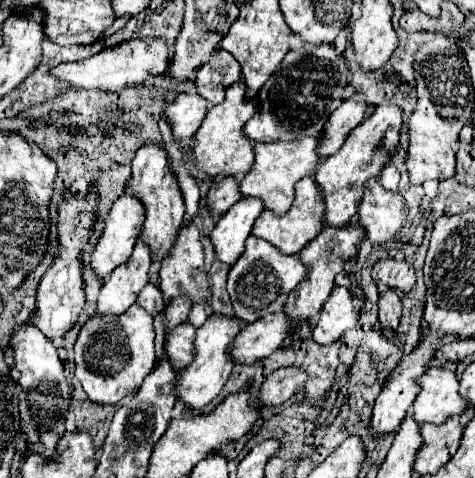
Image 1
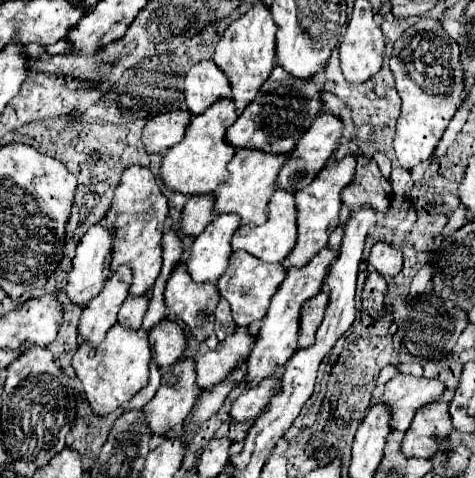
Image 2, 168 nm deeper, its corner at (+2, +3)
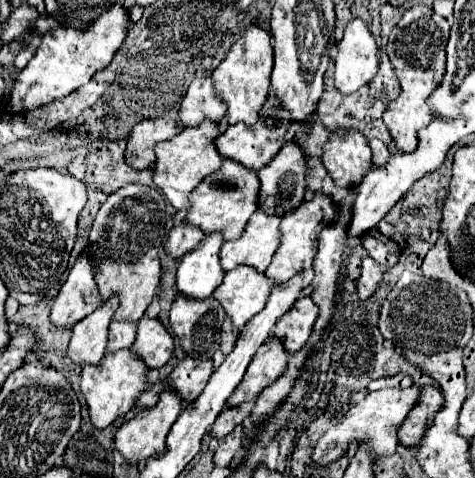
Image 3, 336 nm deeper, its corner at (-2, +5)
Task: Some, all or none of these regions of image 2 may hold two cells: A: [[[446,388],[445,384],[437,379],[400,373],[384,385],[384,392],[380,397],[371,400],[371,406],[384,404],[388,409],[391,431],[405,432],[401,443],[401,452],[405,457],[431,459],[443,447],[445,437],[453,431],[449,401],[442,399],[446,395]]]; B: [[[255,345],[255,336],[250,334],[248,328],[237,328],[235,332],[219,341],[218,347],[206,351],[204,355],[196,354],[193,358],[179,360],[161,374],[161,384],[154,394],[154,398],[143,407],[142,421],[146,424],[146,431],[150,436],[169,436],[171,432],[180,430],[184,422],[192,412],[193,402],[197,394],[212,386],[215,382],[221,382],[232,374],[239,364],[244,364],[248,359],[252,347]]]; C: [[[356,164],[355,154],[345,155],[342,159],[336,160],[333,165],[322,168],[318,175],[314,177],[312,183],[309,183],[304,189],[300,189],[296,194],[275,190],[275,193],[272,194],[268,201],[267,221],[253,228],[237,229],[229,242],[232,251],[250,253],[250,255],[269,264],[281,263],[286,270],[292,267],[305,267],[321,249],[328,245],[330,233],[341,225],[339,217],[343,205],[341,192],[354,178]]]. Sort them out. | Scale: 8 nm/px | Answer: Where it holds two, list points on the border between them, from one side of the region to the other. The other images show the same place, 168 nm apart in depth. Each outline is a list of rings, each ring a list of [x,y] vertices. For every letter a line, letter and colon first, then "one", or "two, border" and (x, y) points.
A: two, border (441, 399), (429, 401), (422, 405), (412, 415), (411, 422), (404, 431)
B: two, border (193, 358), (194, 382), (201, 389)
C: two, border (295, 194), (295, 242), (281, 262)

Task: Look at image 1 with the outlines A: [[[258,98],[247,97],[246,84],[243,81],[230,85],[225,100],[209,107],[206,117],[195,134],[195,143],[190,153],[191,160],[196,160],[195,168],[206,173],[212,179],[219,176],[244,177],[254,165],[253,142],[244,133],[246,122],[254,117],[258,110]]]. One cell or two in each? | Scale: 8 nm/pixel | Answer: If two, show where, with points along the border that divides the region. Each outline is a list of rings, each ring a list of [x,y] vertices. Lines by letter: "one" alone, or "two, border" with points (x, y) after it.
A: one

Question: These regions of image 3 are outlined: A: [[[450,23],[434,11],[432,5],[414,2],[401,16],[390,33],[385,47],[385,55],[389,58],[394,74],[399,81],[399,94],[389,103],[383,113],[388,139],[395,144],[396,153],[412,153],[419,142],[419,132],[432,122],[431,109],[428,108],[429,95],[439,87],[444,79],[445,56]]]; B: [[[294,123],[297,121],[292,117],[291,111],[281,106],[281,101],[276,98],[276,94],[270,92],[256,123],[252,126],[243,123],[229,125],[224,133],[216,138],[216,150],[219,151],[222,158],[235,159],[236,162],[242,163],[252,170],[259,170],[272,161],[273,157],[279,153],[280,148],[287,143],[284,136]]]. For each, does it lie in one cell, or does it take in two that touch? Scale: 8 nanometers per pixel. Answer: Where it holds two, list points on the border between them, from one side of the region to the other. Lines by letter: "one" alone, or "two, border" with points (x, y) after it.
A: one
B: one

